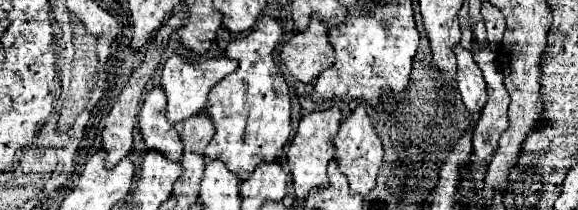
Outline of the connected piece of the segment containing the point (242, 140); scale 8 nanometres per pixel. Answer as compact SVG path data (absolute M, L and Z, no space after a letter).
M260 17L254 31L232 41L226 55L240 65L234 73L216 83L208 95L206 113L212 115L216 133L204 155L208 159L222 159L228 169L242 181L248 179L254 167L262 161L272 161L280 155L290 137L290 95L282 73L276 73L274 49L282 37L282 27L272 17Z

